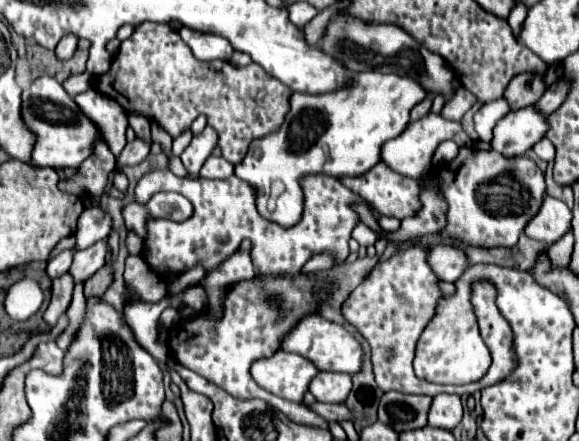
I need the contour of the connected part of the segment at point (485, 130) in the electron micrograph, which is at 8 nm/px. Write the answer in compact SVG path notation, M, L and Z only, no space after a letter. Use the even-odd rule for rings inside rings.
M504 97L500 99L494 99L494 101L488 101L484 103L476 113L474 113L474 127L476 127L476 133L482 141L490 143L492 141L492 131L496 127L496 123L508 115L512 109L510 105L506 103Z

